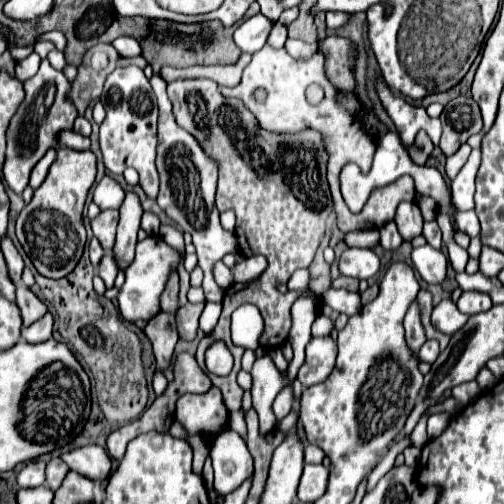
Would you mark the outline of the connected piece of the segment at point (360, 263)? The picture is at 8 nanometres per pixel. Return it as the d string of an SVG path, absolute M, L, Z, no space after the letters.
M348 248L338 258L340 276L350 276L358 280L366 280L374 276L380 268L378 256L368 248Z

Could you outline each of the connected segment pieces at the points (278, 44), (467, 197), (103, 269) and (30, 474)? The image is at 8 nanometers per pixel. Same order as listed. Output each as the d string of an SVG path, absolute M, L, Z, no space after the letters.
M278 22L278 24L274 24L274 26L272 26L272 30L270 30L270 34L268 34L266 44L268 44L268 46L272 46L272 48L282 48L282 46L284 46L284 42L286 42L286 38L288 38L288 34L286 34L286 26Z
M472 150L468 162L452 180L452 204L456 210L472 210L474 208L474 180L480 166L480 150Z
M106 254L106 256L102 258L102 262L100 262L100 266L98 266L98 274L100 274L100 278L104 280L106 288L112 288L112 286L114 286L114 278L116 278L116 274L118 274L118 268L116 268L116 262L112 260L110 254Z
M32 460L28 462L20 472L18 472L18 486L20 488L36 488L36 486L44 486L46 484L46 476L44 476L44 468L46 462L42 460Z

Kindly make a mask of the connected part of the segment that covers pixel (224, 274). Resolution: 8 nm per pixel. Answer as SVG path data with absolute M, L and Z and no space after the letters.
M220 260L220 262L216 262L214 264L214 280L216 280L216 284L220 286L220 288L228 288L232 282L234 282L234 276L232 276L232 272L224 266L224 262Z

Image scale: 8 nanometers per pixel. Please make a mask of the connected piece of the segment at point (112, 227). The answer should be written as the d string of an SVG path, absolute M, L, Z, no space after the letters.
M102 210L92 220L92 232L100 240L102 248L108 252L116 240L116 226L118 226L118 210Z

